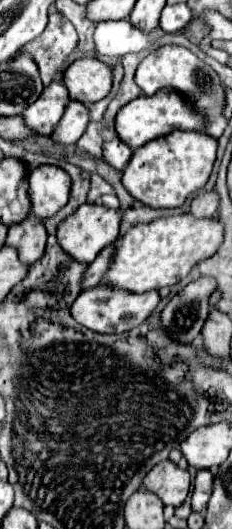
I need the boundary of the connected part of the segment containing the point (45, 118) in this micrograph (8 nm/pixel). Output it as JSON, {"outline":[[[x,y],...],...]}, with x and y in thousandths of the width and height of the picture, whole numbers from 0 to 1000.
{"outline":[[[233,153],[207,164],[190,164],[181,180],[138,198],[121,198],[121,206],[95,214],[95,225],[138,248],[172,255],[216,255],[241,229],[259,229],[276,214],[284,191],[293,176],[276,172],[276,161]]]}

